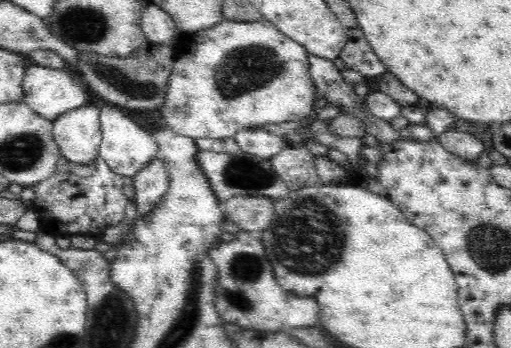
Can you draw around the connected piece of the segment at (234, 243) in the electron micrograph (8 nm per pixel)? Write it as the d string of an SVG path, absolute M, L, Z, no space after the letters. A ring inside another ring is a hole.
M241 230L231 241L219 243L206 252L219 273L215 281L215 309L225 323L249 330L283 332L289 327L309 327L311 323L317 323L319 305L313 298L295 297L275 283L273 267L267 261L260 239Z

